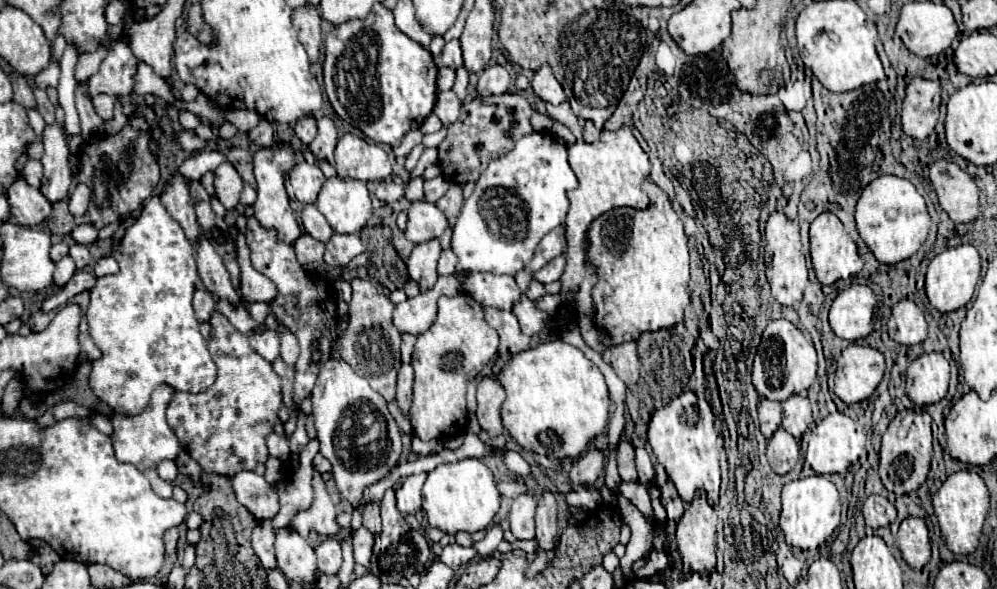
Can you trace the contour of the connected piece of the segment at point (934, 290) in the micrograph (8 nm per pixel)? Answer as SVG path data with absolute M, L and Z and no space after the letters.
M959 245L959 247L945 249L937 257L933 257L933 261L927 267L925 291L927 291L929 303L941 313L949 313L959 307L965 307L973 297L975 285L979 281L979 271L981 271L981 261L973 245Z

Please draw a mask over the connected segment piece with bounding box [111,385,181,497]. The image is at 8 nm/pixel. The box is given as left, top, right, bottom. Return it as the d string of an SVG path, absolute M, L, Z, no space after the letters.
M159 385L151 397L151 403L149 407L139 413L139 415L112 415L111 423L113 423L113 435L111 435L111 441L113 441L113 449L115 449L115 457L117 461L121 463L133 463L151 483L153 491L159 495L159 497L171 497L171 483L163 481L159 475L157 475L157 465L165 459L175 459L181 451L181 445L177 441L177 435L173 433L173 429L167 425L165 421L165 413L163 409L167 409L169 401L173 399L175 395L175 389L169 387L169 385Z

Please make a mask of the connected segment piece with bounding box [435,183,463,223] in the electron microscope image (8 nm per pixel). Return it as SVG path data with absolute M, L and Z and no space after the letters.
M451 183L449 189L447 189L447 193L435 205L447 215L449 223L455 223L455 219L459 217L461 207L463 207L463 189L461 189L461 185Z

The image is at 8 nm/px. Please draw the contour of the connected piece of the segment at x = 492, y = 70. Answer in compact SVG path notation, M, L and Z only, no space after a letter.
M489 65L479 73L479 83L477 83L477 95L503 95L511 87L511 77L505 67L501 65Z

